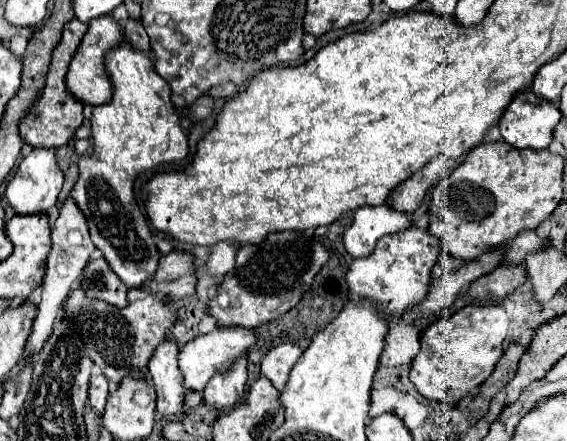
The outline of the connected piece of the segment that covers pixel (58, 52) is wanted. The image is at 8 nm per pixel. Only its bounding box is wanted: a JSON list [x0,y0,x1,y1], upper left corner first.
[20,19,88,147]

